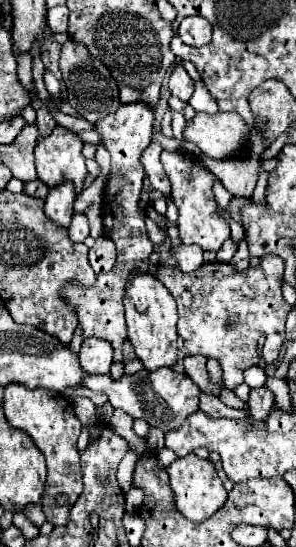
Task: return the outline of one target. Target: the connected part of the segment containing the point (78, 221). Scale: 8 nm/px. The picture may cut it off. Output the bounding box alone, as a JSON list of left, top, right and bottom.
[69,213,89,241]

